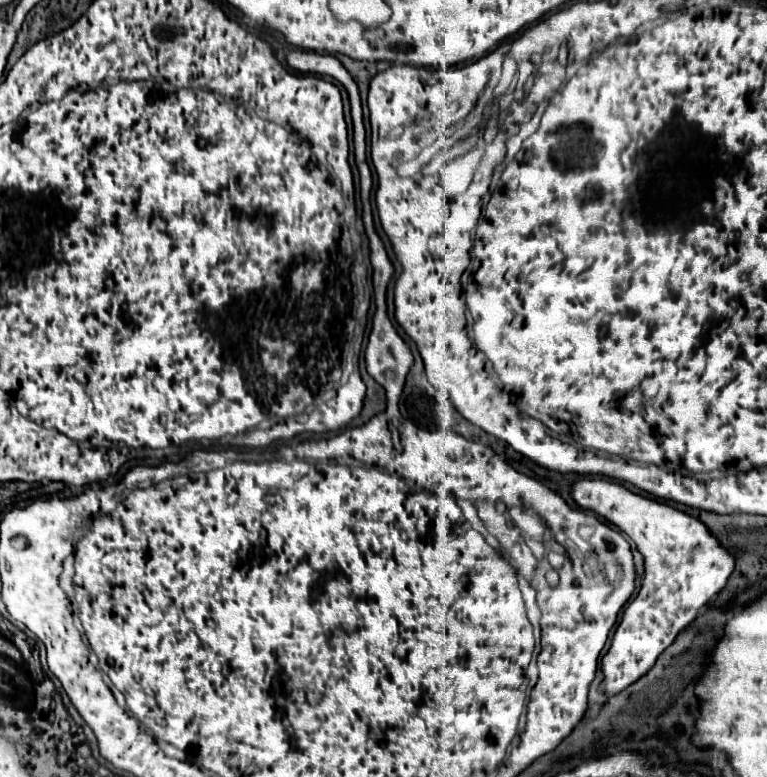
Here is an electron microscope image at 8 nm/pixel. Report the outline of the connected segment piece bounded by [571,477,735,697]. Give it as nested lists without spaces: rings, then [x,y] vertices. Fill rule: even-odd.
[[[585,477],[571,485],[571,495],[581,509],[593,511],[625,531],[645,559],[641,591],[625,609],[611,647],[601,659],[603,691],[611,697],[643,677],[675,637],[695,621],[699,609],[705,607],[713,595],[723,591],[727,585],[727,573],[723,577],[723,569],[731,571],[735,559],[721,547],[717,535],[713,535],[699,519],[667,503],[637,495],[613,481]]]

